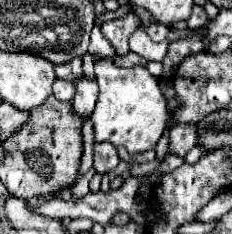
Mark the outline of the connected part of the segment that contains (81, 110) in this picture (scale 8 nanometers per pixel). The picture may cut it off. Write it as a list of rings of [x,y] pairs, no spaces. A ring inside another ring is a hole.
[[[81,78],[81,80],[75,82],[75,86],[77,86],[77,94],[75,94],[73,102],[71,102],[73,112],[77,116],[81,116],[81,118],[87,118],[89,114],[93,114],[93,106],[97,102],[97,94],[99,94],[97,84],[87,80],[87,78]]]

